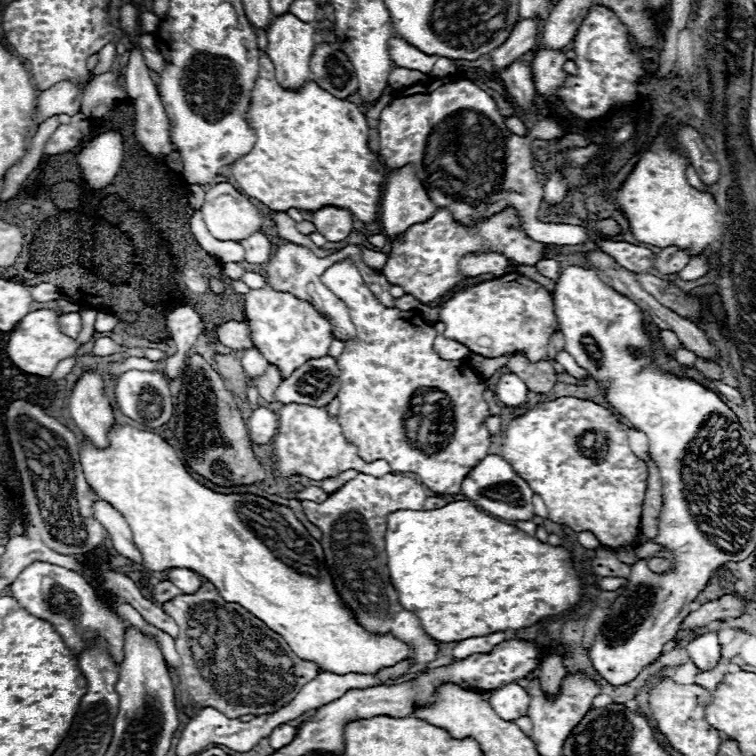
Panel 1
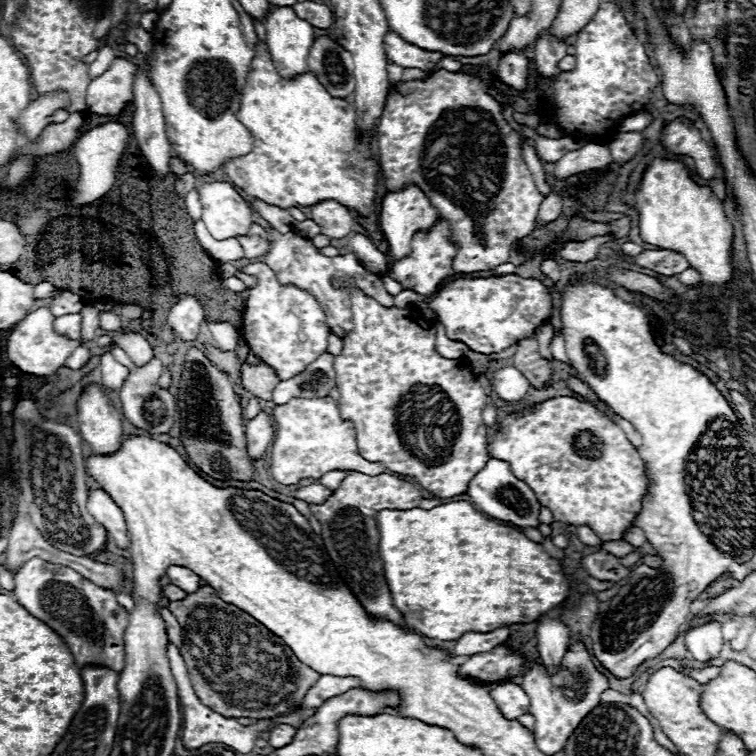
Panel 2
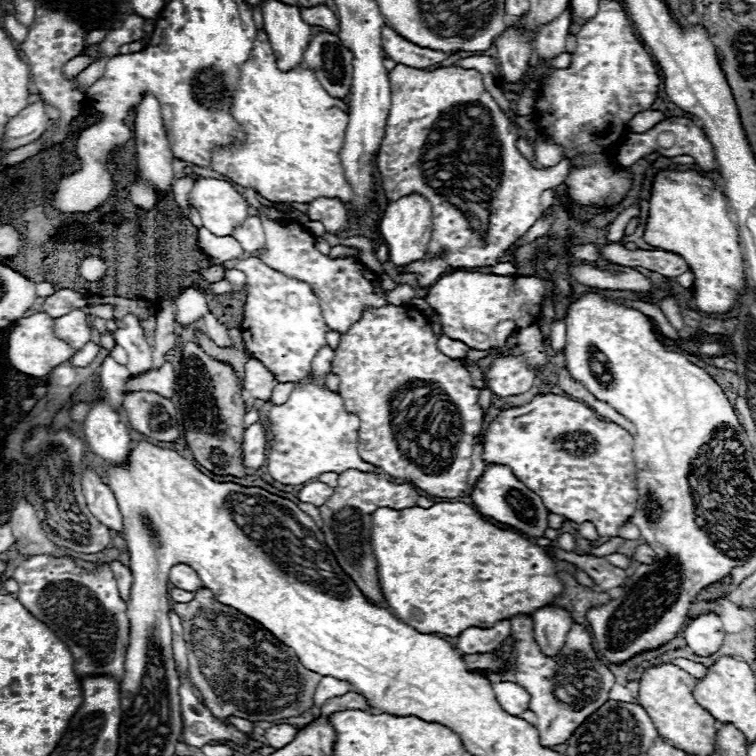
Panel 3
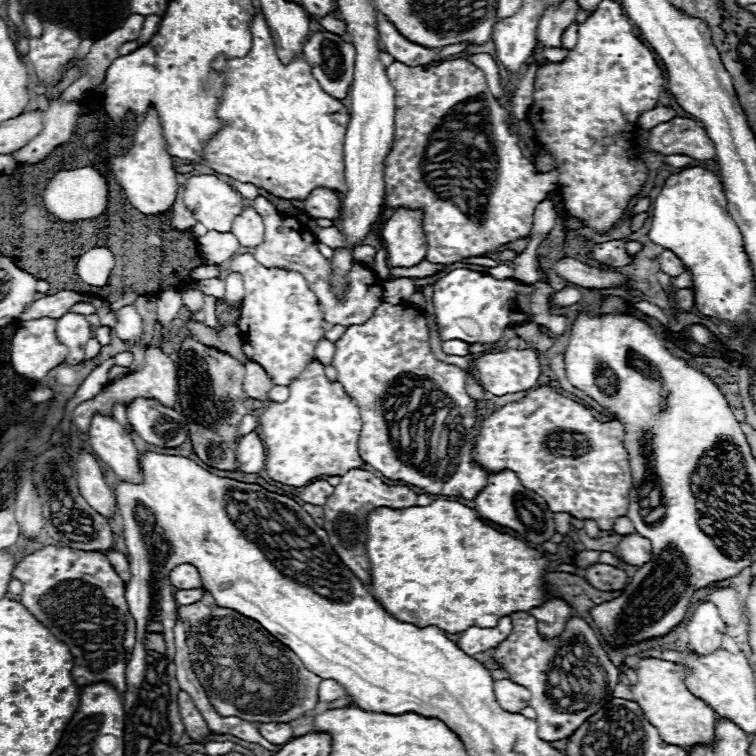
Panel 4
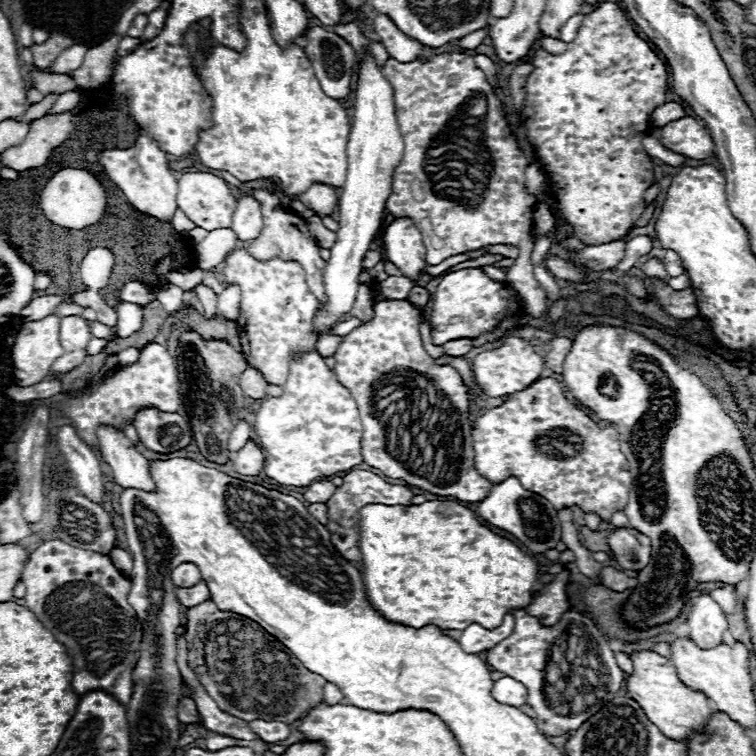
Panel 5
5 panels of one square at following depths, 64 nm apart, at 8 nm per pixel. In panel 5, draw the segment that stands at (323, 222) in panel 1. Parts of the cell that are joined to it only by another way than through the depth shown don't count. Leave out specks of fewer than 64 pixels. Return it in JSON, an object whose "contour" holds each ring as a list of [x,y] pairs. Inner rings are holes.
{"contour":[[[312,184],[304,194],[294,196],[296,200],[300,200],[306,208],[314,210],[320,218],[324,216],[332,216],[336,206],[338,206],[338,194],[334,186],[328,184]]]}

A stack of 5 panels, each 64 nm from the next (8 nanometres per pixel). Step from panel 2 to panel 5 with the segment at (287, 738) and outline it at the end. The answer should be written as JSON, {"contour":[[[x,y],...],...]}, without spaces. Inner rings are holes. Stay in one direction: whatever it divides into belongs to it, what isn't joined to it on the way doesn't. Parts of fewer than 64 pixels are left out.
{"contour":[[[252,720],[248,722],[250,730],[260,736],[260,740],[268,744],[276,744],[290,736],[290,726],[284,722],[266,722],[266,720]]]}

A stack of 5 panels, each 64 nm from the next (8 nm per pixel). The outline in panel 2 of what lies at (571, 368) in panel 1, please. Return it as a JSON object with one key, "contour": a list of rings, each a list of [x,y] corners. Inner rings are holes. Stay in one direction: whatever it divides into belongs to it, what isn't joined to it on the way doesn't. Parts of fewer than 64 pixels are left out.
{"contour":[[[560,332],[558,336],[552,338],[552,342],[550,342],[550,350],[552,350],[552,356],[554,356],[556,360],[568,364],[568,356],[566,356],[566,352],[564,352],[564,334],[562,334],[562,332]]]}

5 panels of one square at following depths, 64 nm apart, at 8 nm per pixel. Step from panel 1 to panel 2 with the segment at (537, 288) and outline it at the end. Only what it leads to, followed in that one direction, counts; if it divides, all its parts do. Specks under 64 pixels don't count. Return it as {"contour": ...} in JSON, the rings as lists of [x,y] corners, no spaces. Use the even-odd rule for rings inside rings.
{"contour":[[[458,274],[440,284],[428,300],[428,306],[438,314],[448,338],[464,342],[470,350],[480,354],[502,352],[510,344],[536,332],[540,322],[552,314],[548,288],[536,278],[522,278],[516,274],[490,278],[466,278]]]}

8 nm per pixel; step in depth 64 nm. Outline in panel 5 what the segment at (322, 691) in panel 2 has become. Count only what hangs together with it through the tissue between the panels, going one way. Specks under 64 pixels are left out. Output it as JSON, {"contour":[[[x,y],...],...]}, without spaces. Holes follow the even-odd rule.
{"contour":[[[326,682],[324,684],[324,700],[328,702],[328,704],[336,704],[336,702],[340,702],[344,698],[344,694],[342,694],[342,690],[336,686],[336,684],[332,684],[332,682]]]}

